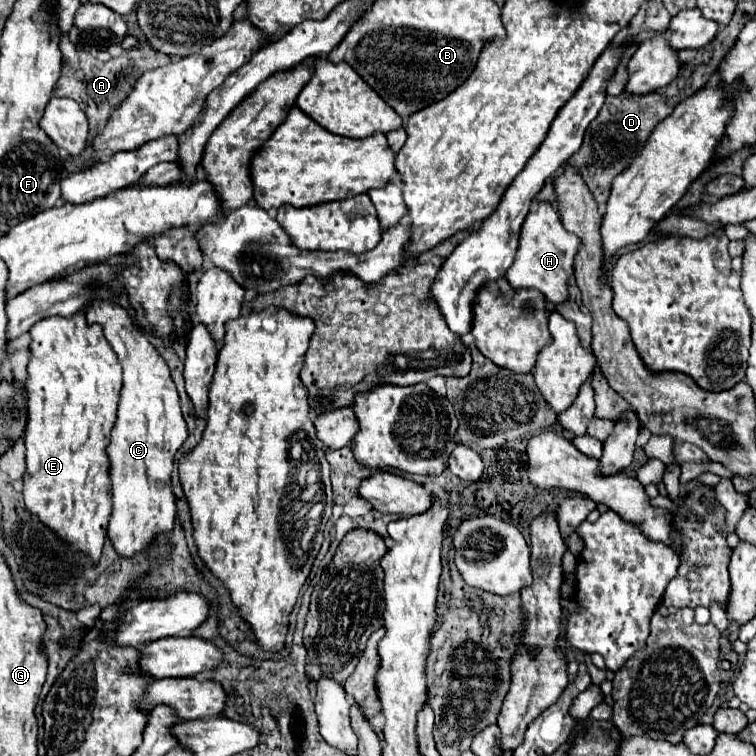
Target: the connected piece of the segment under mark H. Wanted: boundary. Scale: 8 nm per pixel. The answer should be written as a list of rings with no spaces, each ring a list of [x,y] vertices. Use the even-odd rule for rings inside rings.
[[[536,202],[528,212],[518,240],[518,250],[514,256],[512,266],[506,272],[506,280],[512,288],[536,288],[540,290],[548,302],[560,304],[568,298],[566,280],[574,274],[574,254],[578,252],[580,238],[570,234],[560,218],[558,212],[550,202]]]

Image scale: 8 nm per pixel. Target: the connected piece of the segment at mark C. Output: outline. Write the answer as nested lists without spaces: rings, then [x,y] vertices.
[[[92,300],[86,308],[86,322],[98,322],[104,328],[104,336],[112,350],[118,354],[118,362],[124,368],[124,388],[118,404],[118,420],[110,434],[110,444],[106,448],[110,460],[110,496],[112,496],[112,512],[108,522],[108,538],[118,552],[118,556],[132,558],[138,552],[144,552],[160,534],[172,532],[176,520],[176,498],[170,488],[170,474],[174,466],[174,456],[182,448],[188,438],[188,428],[180,412],[180,400],[170,376],[170,368],[166,360],[158,354],[158,350],[148,342],[140,328],[134,326],[128,310],[110,300]]]

